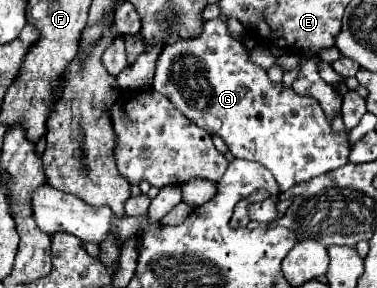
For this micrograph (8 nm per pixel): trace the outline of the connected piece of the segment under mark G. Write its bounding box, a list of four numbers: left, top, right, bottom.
[152,19,352,191]

